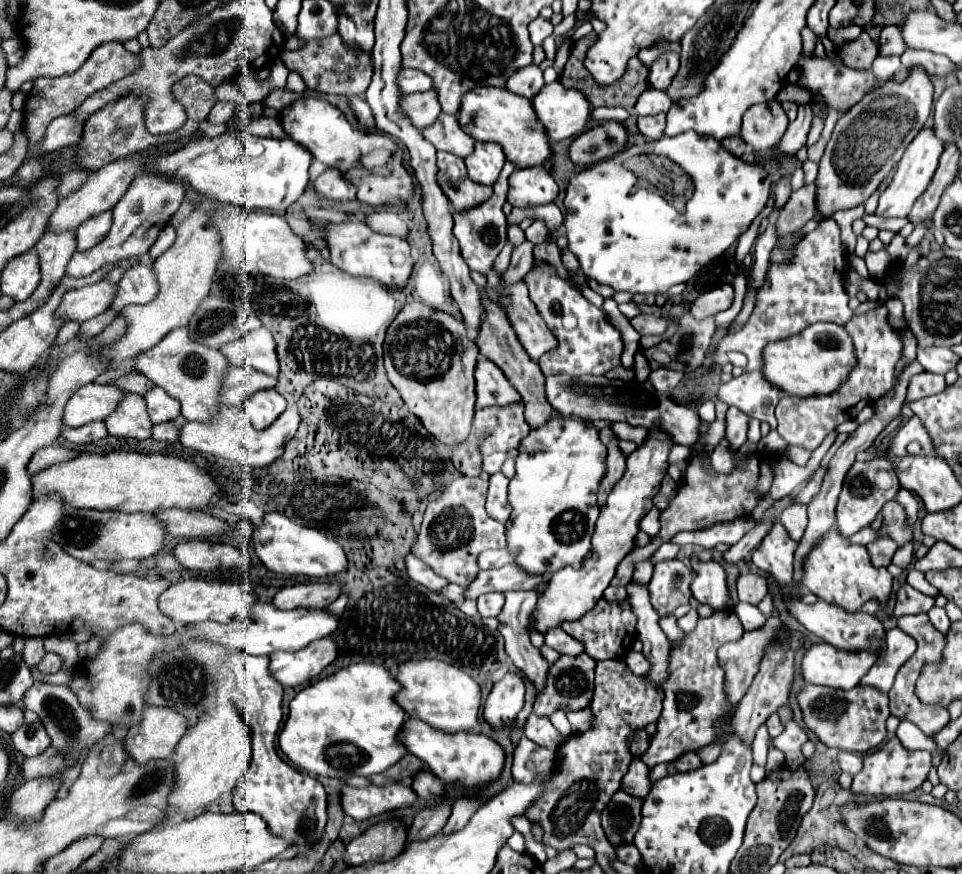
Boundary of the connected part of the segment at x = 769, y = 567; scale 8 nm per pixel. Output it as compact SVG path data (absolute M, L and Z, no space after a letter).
M776 522L772 530L764 536L760 546L752 554L752 562L766 574L774 576L780 586L792 586L794 584L794 550L798 542L794 542L786 528Z

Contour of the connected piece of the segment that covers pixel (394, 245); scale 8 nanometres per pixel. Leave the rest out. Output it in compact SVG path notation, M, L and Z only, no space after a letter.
M342 222L342 224L330 224L328 226L328 238L336 238L330 250L330 260L340 270L348 272L356 278L372 278L386 286L404 288L408 284L408 278L412 276L412 256L410 256L410 244L402 238L376 234L372 232L364 222Z

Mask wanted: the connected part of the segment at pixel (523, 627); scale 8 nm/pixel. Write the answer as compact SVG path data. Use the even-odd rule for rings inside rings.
M532 590L532 592L524 592L524 600L522 600L522 594L520 592L506 592L506 604L498 616L498 630L500 634L504 636L504 642L506 642L506 652L510 656L510 660L526 672L526 676L536 684L538 690L544 688L544 682L546 682L546 672L548 672L548 662L540 656L540 650L532 646L530 642L530 618L532 618L532 610L536 608L536 600L538 600L538 594Z

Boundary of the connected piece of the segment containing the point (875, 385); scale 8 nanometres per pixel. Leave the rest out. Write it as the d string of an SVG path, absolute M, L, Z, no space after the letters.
M882 304L874 310L868 310L860 316L854 316L846 330L850 332L856 354L858 354L858 366L850 372L848 380L830 396L818 396L818 398L792 398L786 396L776 406L776 418L778 418L778 432L788 444L798 444L808 450L814 450L822 444L822 440L842 422L854 420L856 414L866 406L874 404L878 396L886 394L896 376L896 364L902 358L902 334L890 326L888 322L888 308Z

